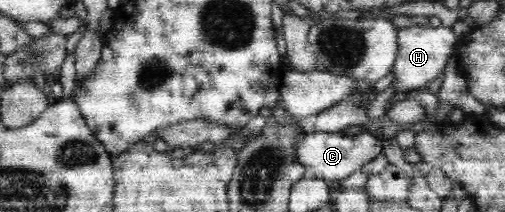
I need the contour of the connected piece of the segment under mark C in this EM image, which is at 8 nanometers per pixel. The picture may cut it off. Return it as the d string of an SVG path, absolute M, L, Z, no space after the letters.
M314 132L300 136L297 143L296 160L304 164L310 176L323 180L343 180L358 170L367 168L370 160L373 160L382 151L380 138L371 133L363 132L360 136L345 136L341 132L325 133Z

